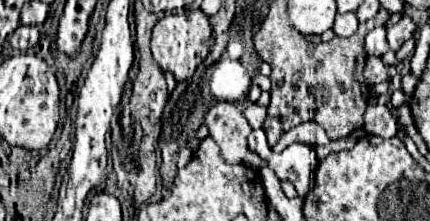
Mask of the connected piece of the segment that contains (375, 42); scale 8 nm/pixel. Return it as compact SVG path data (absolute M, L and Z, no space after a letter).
M378 26L366 36L366 54L368 56L384 56L388 52L388 42L386 42L386 28Z

